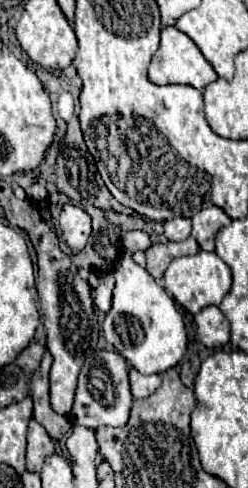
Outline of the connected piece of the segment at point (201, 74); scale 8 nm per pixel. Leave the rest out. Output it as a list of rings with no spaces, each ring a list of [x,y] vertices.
[[[167,26],[161,30],[161,46],[155,52],[151,66],[149,66],[149,80],[159,86],[163,86],[163,84],[189,84],[197,90],[203,90],[207,84],[217,80],[217,74],[187,34],[183,34],[175,26]]]

